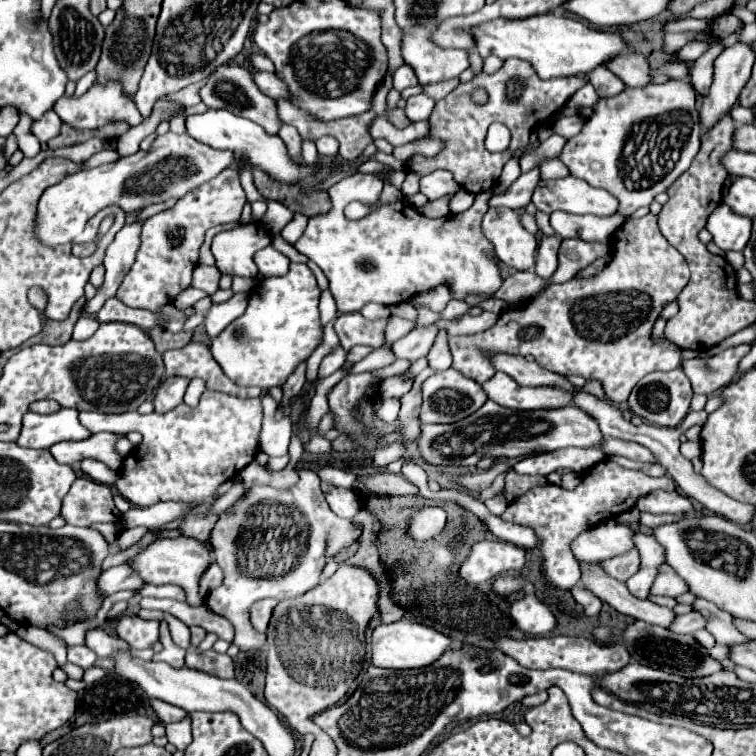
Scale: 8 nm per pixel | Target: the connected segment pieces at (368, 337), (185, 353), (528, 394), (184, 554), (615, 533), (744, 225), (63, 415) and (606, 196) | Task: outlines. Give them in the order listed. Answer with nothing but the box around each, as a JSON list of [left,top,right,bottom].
[[334,312,389,352],[161,342,261,398],[483,372,571,410],[127,536,213,606],[571,518,633,562],[707,204,751,252],[15,408,91,450],[533,176,619,216]]

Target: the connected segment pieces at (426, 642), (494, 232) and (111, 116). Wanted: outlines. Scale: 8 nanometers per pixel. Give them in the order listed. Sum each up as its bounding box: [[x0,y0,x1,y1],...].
[[371,620,451,670],[483,208,537,270],[53,80,143,130]]

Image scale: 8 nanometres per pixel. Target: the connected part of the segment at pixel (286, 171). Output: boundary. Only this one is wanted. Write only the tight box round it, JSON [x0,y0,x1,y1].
[185,110,317,182]

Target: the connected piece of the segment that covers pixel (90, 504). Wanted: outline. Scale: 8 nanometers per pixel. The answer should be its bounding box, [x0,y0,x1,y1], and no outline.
[61,478,121,526]

